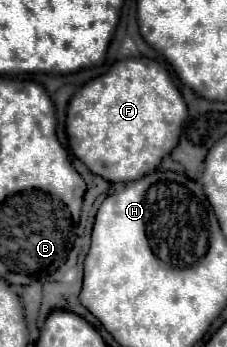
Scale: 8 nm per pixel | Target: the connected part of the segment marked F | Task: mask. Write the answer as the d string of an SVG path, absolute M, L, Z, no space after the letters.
M127 58L111 66L107 74L86 82L69 102L67 108L67 136L73 154L97 176L107 182L131 182L157 170L165 154L169 154L179 142L183 120L187 118L187 106L175 86L171 74L151 58Z

